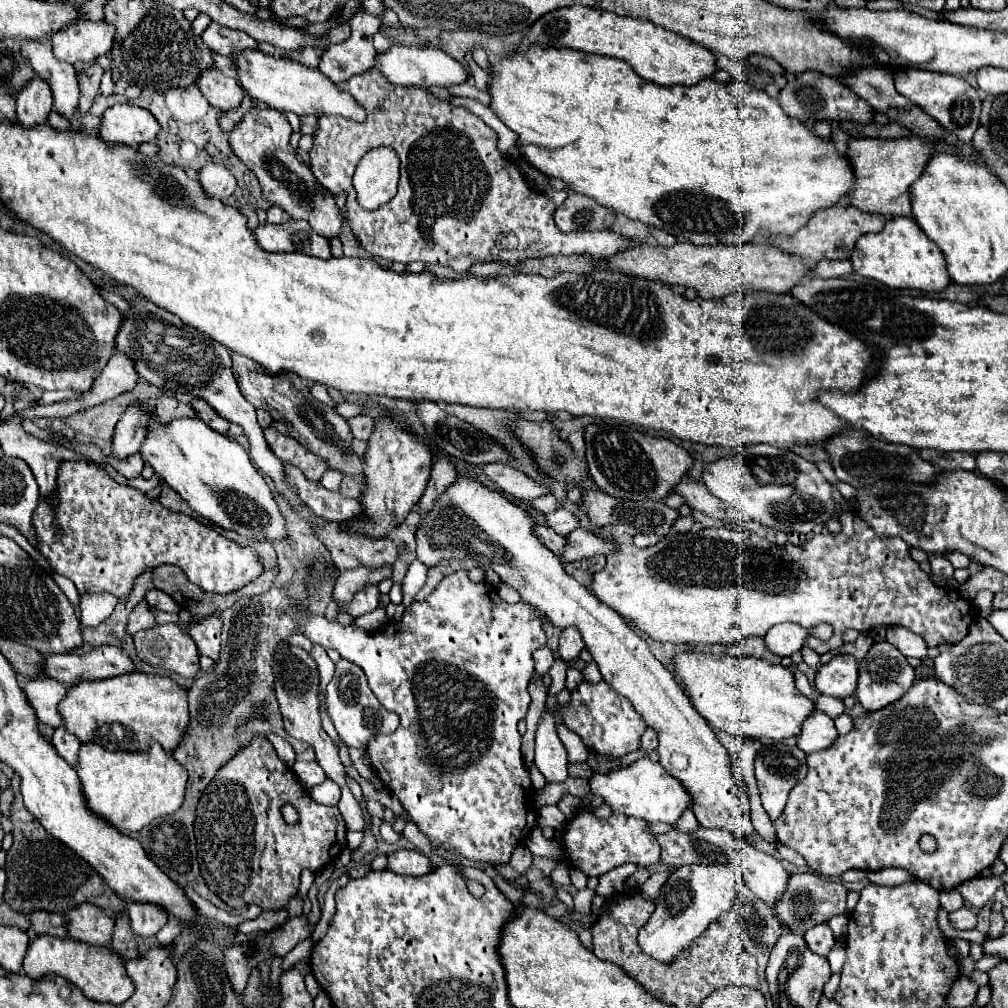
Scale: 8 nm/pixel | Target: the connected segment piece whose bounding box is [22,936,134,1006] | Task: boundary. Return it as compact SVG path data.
M36 936L28 946L22 970L26 976L30 976L34 980L38 980L46 974L58 974L58 976L66 978L70 984L74 984L76 988L80 988L86 998L92 998L96 1002L108 1002L114 1006L124 1004L134 992L120 956L110 952L108 946L90 946L90 944L82 944L74 938Z

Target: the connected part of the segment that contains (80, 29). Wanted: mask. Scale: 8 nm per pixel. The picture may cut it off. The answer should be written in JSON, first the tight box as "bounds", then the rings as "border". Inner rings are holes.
{"bounds":[52,22,116,64],"border":[[[76,22],[52,34],[52,52],[56,60],[76,64],[92,62],[112,50],[116,26],[100,22]]]}

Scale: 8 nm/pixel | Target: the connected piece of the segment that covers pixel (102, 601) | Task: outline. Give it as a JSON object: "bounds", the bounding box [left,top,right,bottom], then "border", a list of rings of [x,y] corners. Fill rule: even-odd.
{"bounds":[78,592,118,628],"border":[[[82,592],[78,610],[80,610],[80,622],[86,628],[96,628],[102,624],[114,610],[118,598],[110,592]]]}

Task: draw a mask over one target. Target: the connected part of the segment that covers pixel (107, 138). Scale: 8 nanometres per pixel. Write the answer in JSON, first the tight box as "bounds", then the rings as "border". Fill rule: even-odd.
{"bounds":[98,104,160,148],"border":[[[118,104],[104,112],[98,138],[104,140],[104,144],[126,144],[136,148],[142,142],[150,142],[158,132],[160,126],[148,110],[130,104]]]}

